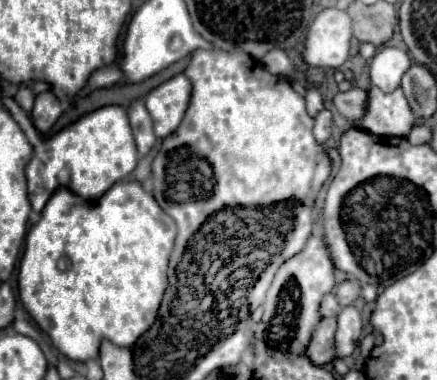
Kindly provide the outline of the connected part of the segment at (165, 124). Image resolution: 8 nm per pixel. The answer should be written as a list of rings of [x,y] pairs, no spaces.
[[[180,73],[146,95],[146,109],[154,121],[156,137],[164,139],[176,131],[188,107],[190,89],[188,77]]]

